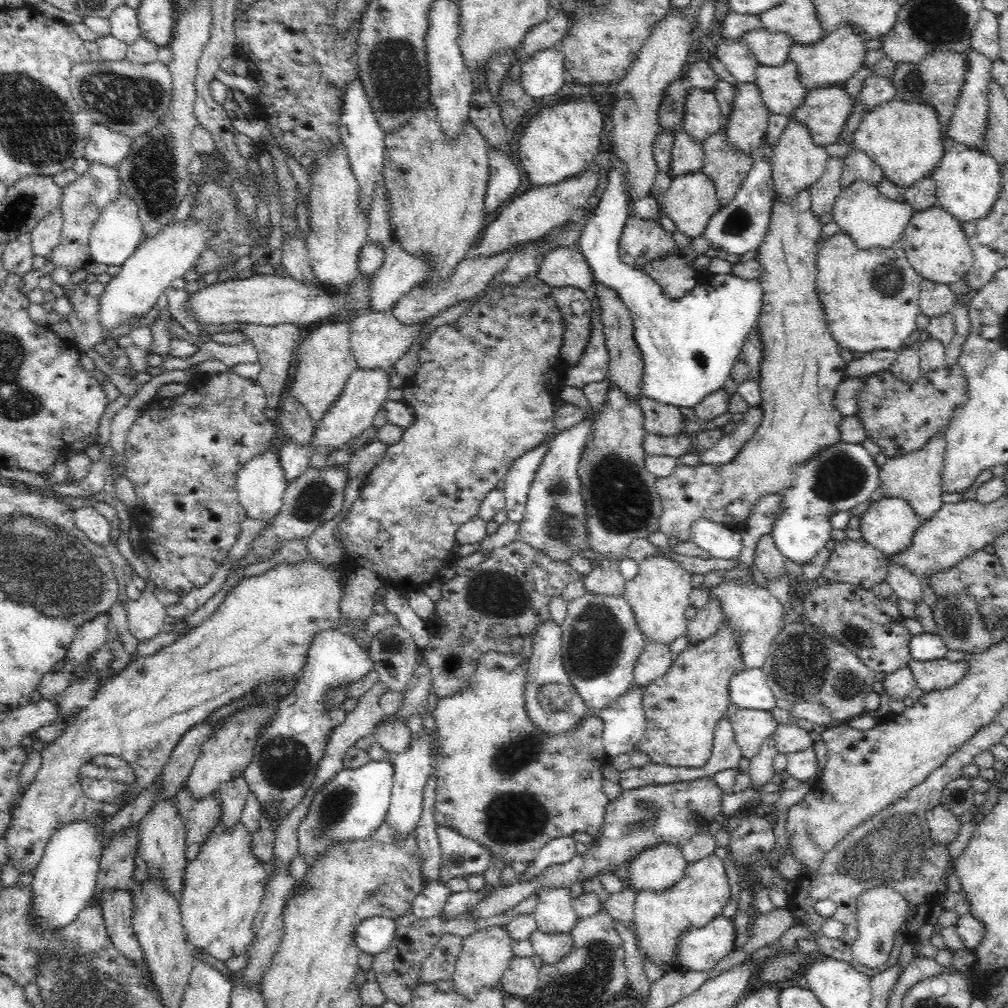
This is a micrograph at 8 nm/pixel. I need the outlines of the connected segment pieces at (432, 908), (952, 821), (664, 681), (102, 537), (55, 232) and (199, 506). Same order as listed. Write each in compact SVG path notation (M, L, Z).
M438 880L428 883L412 901L410 912L414 914L416 919L438 916L450 893L447 885L440 885Z
M938 805L928 812L927 823L932 843L946 851L948 846L956 840L960 830L957 816Z
M721 624L706 640L688 644L673 659L664 676L644 687L641 703L646 719L645 736L634 746L633 752L646 754L652 764L678 768L704 766L712 755L718 721L731 704L729 680L744 669L735 632L728 624Z
M91 505L72 510L75 523L89 541L104 546L111 538L111 523Z
M56 206L52 212L40 220L29 232L32 253L35 256L48 258L61 239L63 216L61 207Z
M230 370L218 374L198 372L190 382L186 383L186 386L187 390L184 394L174 398L158 396L139 412L138 417L127 432L126 458L120 465L120 470L132 482L136 493L136 504L130 510L130 514L132 515L132 521L136 524L136 528L140 529L140 548L143 549L146 555L144 560L150 570L149 576L157 587L170 589L170 592L174 592L180 597L210 582L212 575L227 559L230 548L236 544L238 536L242 532L242 521L246 518L244 509L238 502L238 495L235 489L238 471L255 456L272 450L272 438L276 434L275 423L270 419L266 419L263 414L267 401L264 388L258 383L258 380L241 377Z

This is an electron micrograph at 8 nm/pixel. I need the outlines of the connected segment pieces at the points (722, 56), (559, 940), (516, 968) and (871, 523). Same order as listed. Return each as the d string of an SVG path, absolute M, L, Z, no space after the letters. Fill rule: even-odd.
M723 42L718 46L714 57L724 64L736 82L751 83L755 80L758 61L744 42Z
M536 929L529 938L532 941L535 954L542 958L544 965L556 964L573 947L571 933L544 933Z
M514 955L498 987L505 994L525 999L536 990L538 980L539 971L534 967L532 959Z
M883 497L871 500L861 516L862 538L887 557L908 548L916 530L921 526L911 503L903 498Z

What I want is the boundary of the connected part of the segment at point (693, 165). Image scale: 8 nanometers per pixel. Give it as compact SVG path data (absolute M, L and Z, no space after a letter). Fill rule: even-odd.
M682 130L675 134L666 174L674 180L676 177L695 173L701 170L703 160L701 143L694 141L688 133Z

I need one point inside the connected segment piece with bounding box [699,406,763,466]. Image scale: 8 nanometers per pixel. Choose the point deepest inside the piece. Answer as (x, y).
(728, 446)

